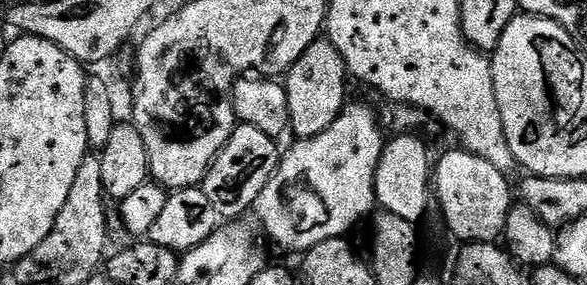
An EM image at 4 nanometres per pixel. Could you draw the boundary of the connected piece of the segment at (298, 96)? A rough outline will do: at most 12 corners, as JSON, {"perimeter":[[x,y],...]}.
{"perimeter":[[313,42],[283,78],[294,139],[347,105],[343,56]]}

